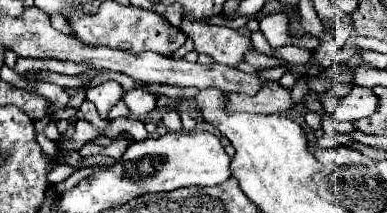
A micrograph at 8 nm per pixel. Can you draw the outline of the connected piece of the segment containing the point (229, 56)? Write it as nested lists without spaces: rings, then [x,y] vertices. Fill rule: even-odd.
[[[181,20],[181,30],[193,40],[195,50],[209,54],[217,64],[237,66],[243,62],[243,54],[251,50],[251,42],[229,26],[213,26],[205,20]]]

